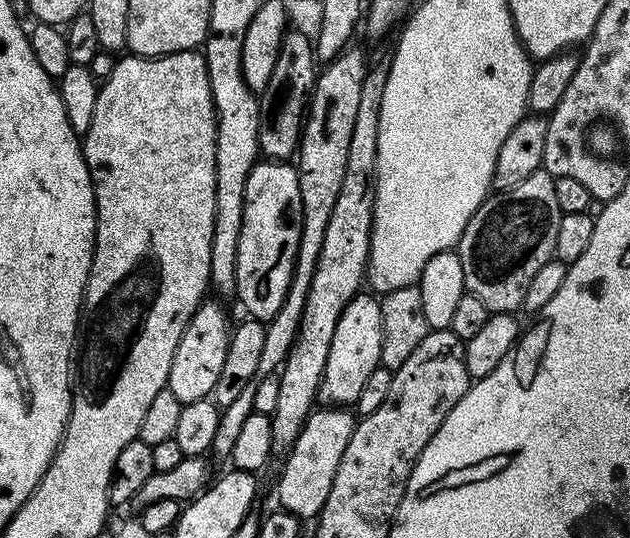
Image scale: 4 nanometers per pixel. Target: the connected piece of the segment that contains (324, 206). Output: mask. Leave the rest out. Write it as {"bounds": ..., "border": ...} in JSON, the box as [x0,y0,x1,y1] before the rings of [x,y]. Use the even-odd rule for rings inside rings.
{"bounds":[211,46,369,457],"border":[[[348,46],[326,65],[327,68],[318,73],[315,87],[309,95],[309,103],[305,109],[305,119],[302,121],[302,135],[297,149],[297,167],[299,169],[299,185],[301,186],[301,242],[298,244],[298,254],[295,259],[293,278],[286,292],[285,302],[281,310],[265,326],[266,334],[261,353],[258,355],[257,367],[253,377],[229,402],[221,412],[217,434],[211,443],[214,455],[230,457],[233,441],[241,430],[245,418],[255,411],[253,397],[262,379],[274,375],[287,360],[296,334],[299,332],[300,320],[303,317],[305,302],[308,298],[309,286],[316,272],[317,258],[320,256],[321,244],[324,242],[325,226],[329,225],[333,206],[337,203],[341,184],[345,179],[346,162],[349,159],[349,146],[352,141],[355,119],[361,107],[361,90],[369,71],[369,64],[363,57],[363,52],[356,46]]]}

